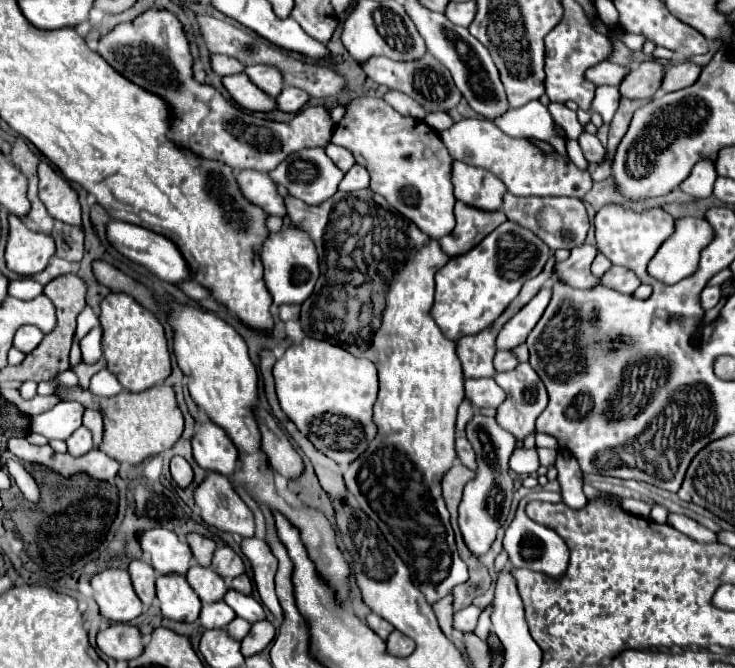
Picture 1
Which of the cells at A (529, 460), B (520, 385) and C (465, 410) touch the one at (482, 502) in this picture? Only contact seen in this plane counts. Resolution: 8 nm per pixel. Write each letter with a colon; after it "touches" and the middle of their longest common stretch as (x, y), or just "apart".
A: touches (509, 458)
B: touches (505, 430)
C: touches (467, 422)

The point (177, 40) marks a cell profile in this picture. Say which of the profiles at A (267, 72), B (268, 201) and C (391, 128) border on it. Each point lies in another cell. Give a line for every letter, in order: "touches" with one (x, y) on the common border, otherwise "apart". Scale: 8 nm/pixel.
A: apart
B: touches (252, 169)
C: touches (332, 134)

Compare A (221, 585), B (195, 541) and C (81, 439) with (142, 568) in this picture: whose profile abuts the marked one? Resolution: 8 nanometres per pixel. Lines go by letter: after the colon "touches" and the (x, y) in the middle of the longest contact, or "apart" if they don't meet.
A: apart
B: apart
C: apart

